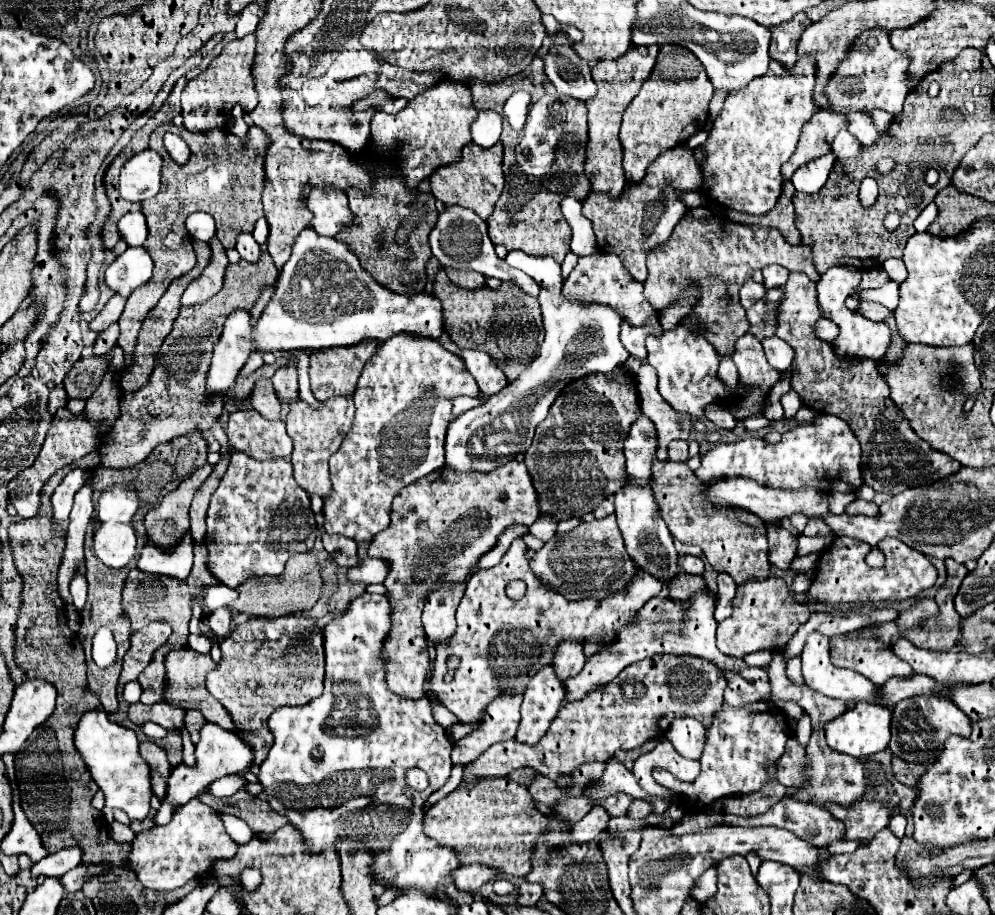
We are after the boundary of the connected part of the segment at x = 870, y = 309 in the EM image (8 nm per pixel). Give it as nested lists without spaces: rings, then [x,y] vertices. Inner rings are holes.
[[[860,300],[858,308],[856,308],[858,314],[862,314],[864,318],[868,320],[874,320],[874,322],[880,322],[880,320],[886,320],[888,318],[888,308],[880,306],[880,304],[874,304],[874,302],[868,302],[868,300]]]

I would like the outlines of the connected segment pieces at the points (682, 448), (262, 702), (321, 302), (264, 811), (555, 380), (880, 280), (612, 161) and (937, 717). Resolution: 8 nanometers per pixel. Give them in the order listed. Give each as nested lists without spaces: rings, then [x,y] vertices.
[[[674,440],[670,442],[670,460],[672,462],[686,462],[688,460],[688,442],[686,440]]]
[[[302,614],[282,616],[282,618],[250,618],[244,624],[234,626],[234,630],[222,640],[222,664],[208,674],[208,692],[232,714],[236,726],[244,728],[240,734],[254,748],[254,766],[258,766],[272,748],[272,734],[268,732],[268,716],[280,706],[304,706],[318,698],[324,688],[324,636],[322,630],[314,628],[314,622]]]
[[[304,228],[294,240],[292,256],[282,268],[282,276],[276,284],[276,294],[272,296],[258,324],[250,326],[250,314],[244,310],[234,310],[226,318],[218,344],[212,350],[212,362],[206,376],[206,394],[208,396],[224,394],[236,380],[238,372],[246,364],[252,350],[260,350],[260,352],[292,352],[296,348],[324,350],[332,346],[352,346],[364,338],[384,344],[384,340],[400,332],[410,336],[428,336],[432,340],[440,338],[444,334],[440,300],[434,298],[434,294],[422,294],[422,292],[412,296],[390,292],[360,266],[358,258],[350,252],[348,244],[330,236],[320,236],[312,228]]]
[[[244,788],[238,790],[234,796],[226,798],[226,802],[224,802],[224,798],[214,798],[208,790],[200,792],[198,798],[220,814],[230,814],[230,816],[244,820],[254,834],[262,834],[262,832],[272,834],[278,828],[288,824],[288,820],[284,820],[284,816],[274,812],[264,798],[252,796]]]
[[[508,252],[508,264],[526,272],[536,284],[540,284],[540,306],[544,316],[546,338],[540,346],[540,356],[504,390],[490,396],[484,406],[472,408],[450,422],[446,436],[446,466],[458,472],[490,472],[508,464],[516,454],[526,452],[532,444],[536,426],[546,418],[548,408],[558,398],[554,386],[570,384],[572,380],[590,374],[610,374],[616,366],[624,364],[628,350],[620,342],[622,318],[614,308],[606,304],[594,304],[584,300],[568,300],[562,296],[562,270],[560,264],[548,256],[536,258],[524,252]]]
[[[874,268],[874,270],[866,270],[866,272],[862,272],[862,282],[858,284],[858,288],[856,288],[852,294],[858,296],[860,290],[880,288],[880,286],[884,286],[888,280],[890,280],[890,278],[888,278],[888,274],[886,274],[884,270],[878,270],[878,268]]]
[[[640,46],[630,48],[624,56],[616,60],[600,60],[592,68],[592,78],[598,84],[598,94],[586,102],[588,106],[588,126],[590,126],[590,142],[588,142],[588,162],[586,162],[586,176],[592,182],[592,192],[608,192],[610,196],[618,196],[626,188],[624,168],[622,168],[622,146],[620,146],[620,124],[626,106],[632,102],[636,92],[640,92],[642,82],[648,80],[656,56],[658,46]]]
[[[914,696],[908,700],[902,700],[892,708],[892,740],[890,750],[894,756],[898,756],[904,762],[920,762],[924,766],[932,764],[936,756],[944,750],[944,740],[948,736],[970,736],[972,724],[960,708],[956,708],[946,698],[934,698],[934,696]]]

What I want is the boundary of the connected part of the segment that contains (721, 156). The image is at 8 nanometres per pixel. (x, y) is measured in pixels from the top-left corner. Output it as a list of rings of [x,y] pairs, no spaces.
[[[804,56],[798,60],[796,68],[788,72],[784,66],[776,64],[774,60],[770,62],[770,72],[762,76],[760,80],[754,80],[748,84],[748,88],[742,88],[740,92],[730,92],[720,116],[714,120],[712,134],[704,142],[706,152],[700,154],[696,150],[696,158],[702,164],[702,174],[704,174],[704,184],[702,184],[702,194],[706,200],[714,200],[726,210],[738,210],[746,214],[764,214],[774,208],[780,192],[782,192],[782,164],[790,160],[790,156],[796,152],[796,144],[800,140],[802,124],[808,122],[816,112],[818,106],[814,104],[812,90],[814,90],[814,76],[816,68],[810,56]]]

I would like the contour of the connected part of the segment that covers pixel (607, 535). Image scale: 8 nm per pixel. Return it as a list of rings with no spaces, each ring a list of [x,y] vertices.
[[[614,514],[602,520],[582,522],[578,528],[562,536],[556,534],[552,540],[544,544],[542,550],[532,554],[530,568],[544,586],[560,592],[568,600],[602,600],[610,592],[622,590],[636,572],[634,566],[626,566],[626,548]]]

